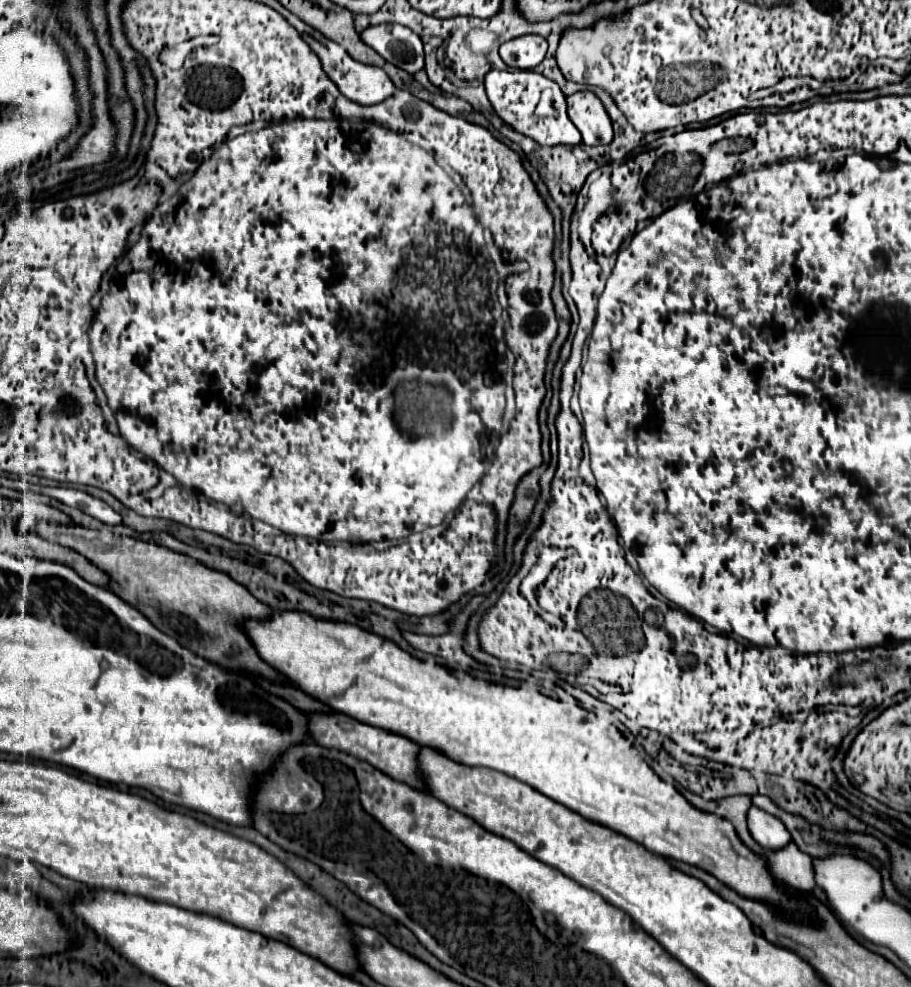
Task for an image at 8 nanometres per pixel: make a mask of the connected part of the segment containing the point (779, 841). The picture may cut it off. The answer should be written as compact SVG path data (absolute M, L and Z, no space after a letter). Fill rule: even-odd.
M749 809L747 813L747 823L749 823L749 833L751 837L769 851L779 851L785 845L791 843L791 833L777 821L777 817L769 813L761 813L761 809Z

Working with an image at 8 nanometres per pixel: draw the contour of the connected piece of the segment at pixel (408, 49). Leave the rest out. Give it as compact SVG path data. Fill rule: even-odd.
M397 23L367 27L361 33L365 45L377 51L391 65L415 75L423 69L423 43L419 35Z

